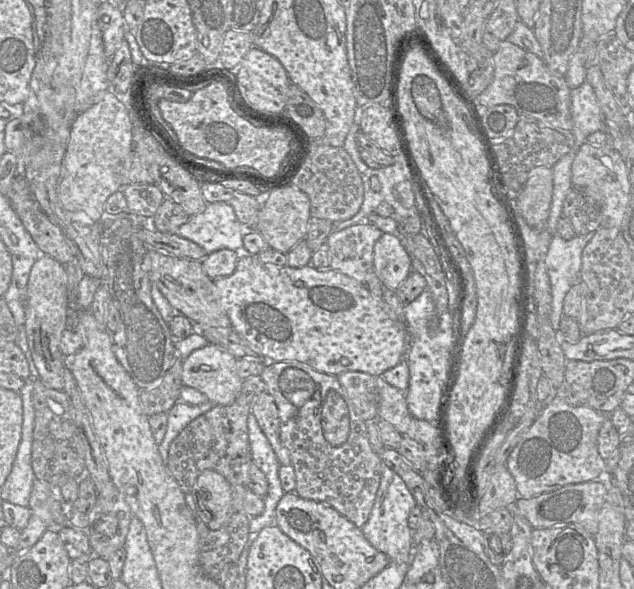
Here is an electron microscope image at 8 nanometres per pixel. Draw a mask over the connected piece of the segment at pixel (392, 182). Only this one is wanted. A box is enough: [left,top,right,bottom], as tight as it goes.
[332,106,417,233]

